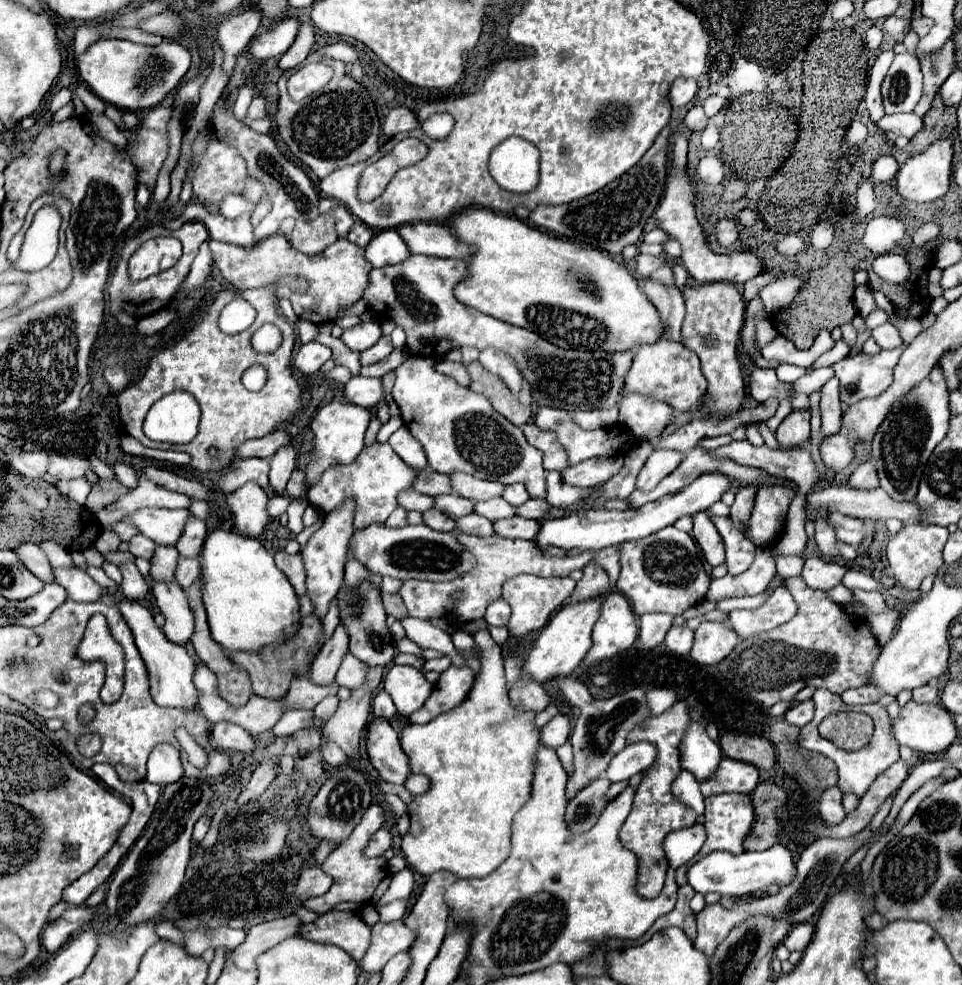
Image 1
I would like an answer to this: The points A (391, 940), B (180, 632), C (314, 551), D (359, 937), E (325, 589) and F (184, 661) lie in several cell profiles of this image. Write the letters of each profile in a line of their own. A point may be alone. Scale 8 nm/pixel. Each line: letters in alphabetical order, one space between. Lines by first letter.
A
B
C E
D
F

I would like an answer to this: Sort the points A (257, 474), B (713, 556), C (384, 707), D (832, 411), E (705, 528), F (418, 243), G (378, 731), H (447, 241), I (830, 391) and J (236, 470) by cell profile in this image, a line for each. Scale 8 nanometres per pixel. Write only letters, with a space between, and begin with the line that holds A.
A J
B E
C
D I
F H
G

